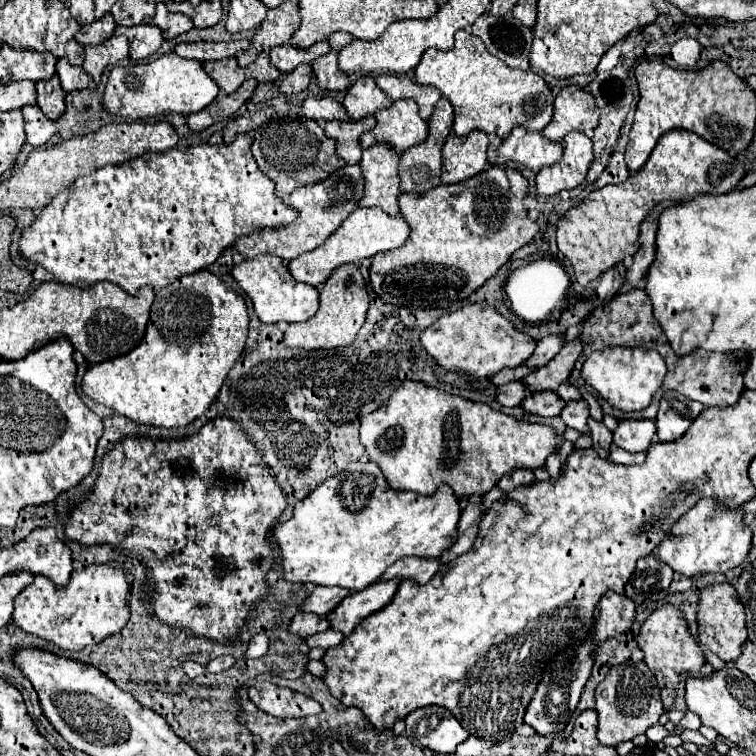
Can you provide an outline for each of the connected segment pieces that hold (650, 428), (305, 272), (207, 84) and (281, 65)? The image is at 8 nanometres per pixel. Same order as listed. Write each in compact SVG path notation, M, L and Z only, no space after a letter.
M623 419L613 433L613 443L631 453L647 451L655 435L655 423L649 419Z
M363 207L363 209L357 209L353 215L349 215L341 223L341 227L323 245L319 245L317 249L313 249L309 253L303 253L297 259L293 259L289 263L289 271L297 281L317 287L339 265L357 263L357 261L361 261L365 257L373 257L373 255L377 255L381 251L401 247L407 241L409 233L411 233L411 227L405 223L403 217L391 217L383 209L377 209L377 207Z
M177 53L161 55L151 63L119 63L111 69L103 105L109 113L125 119L159 117L165 113L191 115L205 109L219 93L217 83L203 71L203 63L197 59L185 59Z
M319 41L319 43L311 45L309 49L297 49L297 47L285 43L285 45L277 45L269 51L271 63L283 73L293 71L301 63L311 63L313 59L317 59L325 53L329 53L329 41Z

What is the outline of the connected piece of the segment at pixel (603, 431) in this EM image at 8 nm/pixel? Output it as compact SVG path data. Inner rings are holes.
M589 419L589 435L593 439L593 451L601 457L601 459L607 459L609 457L609 447L611 447L611 433L609 429L595 421L595 419Z

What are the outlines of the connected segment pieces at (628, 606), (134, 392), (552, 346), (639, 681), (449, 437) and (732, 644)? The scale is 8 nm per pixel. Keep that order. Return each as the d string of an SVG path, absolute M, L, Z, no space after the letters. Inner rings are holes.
M605 593L599 603L599 619L595 627L595 641L603 643L611 637L625 633L635 617L635 603L629 601L623 593Z
M197 271L193 275L177 277L177 281L173 281L155 295L151 319L141 345L125 357L115 357L93 365L85 373L81 389L89 399L111 407L113 411L133 419L135 423L155 427L189 425L191 421L201 417L215 401L227 373L231 371L245 347L247 327L249 315L245 299L233 289L229 289L211 271Z
M547 335L541 341L537 341L537 347L533 355L527 359L527 367L543 367L547 361L551 361L559 349L563 347L563 335Z
M627 661L625 665L613 667L609 675L597 685L595 699L597 699L595 711L599 715L597 739L601 745L607 747L617 747L623 741L631 741L633 737L645 733L651 725L659 721L663 713L657 681L645 663L635 665Z
M403 381L389 401L361 419L361 445L369 461L377 463L387 485L397 491L415 491L419 495L435 495L441 485L449 485L457 499L471 495L485 495L497 481L515 469L541 469L551 453L557 449L555 431L547 425L517 421L483 403L443 393L421 381Z
M721 583L721 585L707 587L701 593L697 623L699 623L699 639L701 639L701 643L707 649L711 649L719 659L723 659L725 663L733 663L733 661L737 661L741 657L741 647L747 641L747 625L745 625L743 605L741 605L733 585Z

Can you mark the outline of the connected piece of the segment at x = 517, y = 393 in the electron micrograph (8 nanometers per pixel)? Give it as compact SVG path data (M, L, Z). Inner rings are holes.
M519 381L515 383L507 383L495 389L495 399L499 405L503 407L517 407L523 399L525 399L525 389L521 389Z

